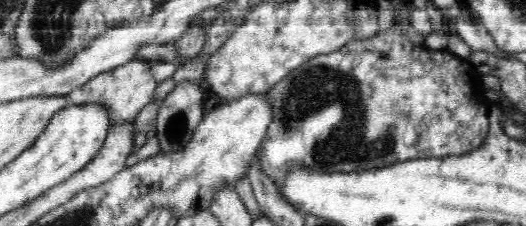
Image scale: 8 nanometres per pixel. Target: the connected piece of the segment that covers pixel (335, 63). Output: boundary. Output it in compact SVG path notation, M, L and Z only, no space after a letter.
M398 27L378 31L366 39L351 40L338 51L330 54L316 55L308 59L302 66L292 70L281 82L275 83L263 96L271 105L271 123L265 138L259 145L255 157L260 169L268 178L282 182L293 170L310 170L316 174L362 173L388 167L395 162L408 162L412 159L446 158L452 155L469 154L484 143L489 133L488 106L484 98L484 90L480 82L480 74L468 59L462 59L447 49L432 50L424 44L412 44Z

